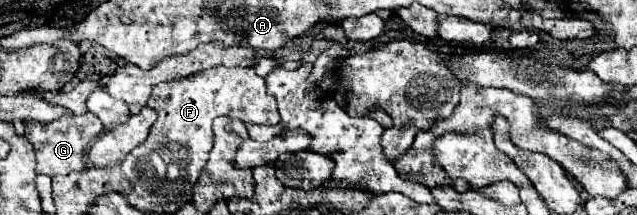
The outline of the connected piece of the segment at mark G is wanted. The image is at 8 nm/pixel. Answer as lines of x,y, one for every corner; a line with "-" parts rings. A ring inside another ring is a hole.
93,113
63,115
61,119
55,119
51,123
27,121
25,131
27,131
27,141
33,145
37,155
37,173
55,177
55,175
67,175
71,171
81,171
87,167
85,151
91,145
91,141
103,131
103,123

